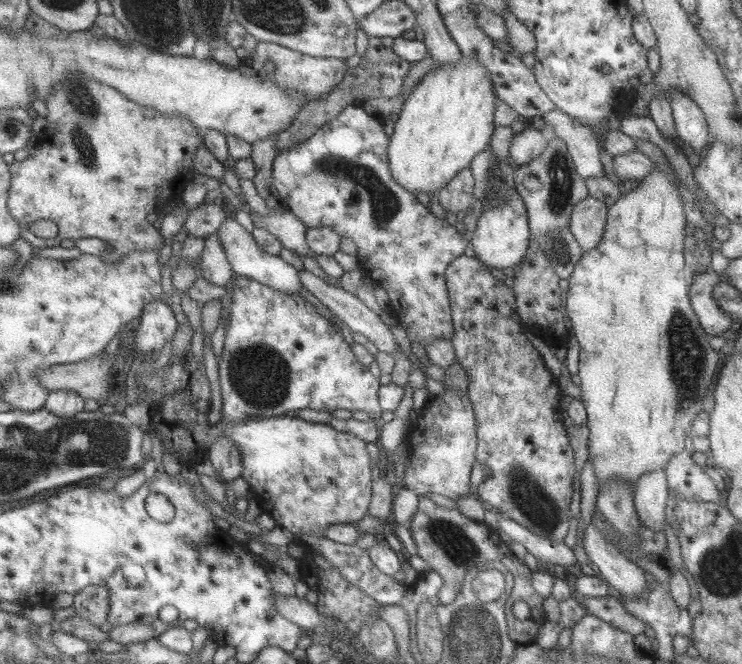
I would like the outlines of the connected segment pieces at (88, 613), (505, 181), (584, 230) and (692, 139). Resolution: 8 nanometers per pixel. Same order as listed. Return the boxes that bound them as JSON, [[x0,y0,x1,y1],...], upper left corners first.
[[74,585,111,626],[472,146,517,210],[567,196,607,251],[669,87,711,155]]

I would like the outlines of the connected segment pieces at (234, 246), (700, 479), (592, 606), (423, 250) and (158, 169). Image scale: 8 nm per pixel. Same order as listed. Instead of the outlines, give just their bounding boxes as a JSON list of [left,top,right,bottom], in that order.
[[218,214,305,297],[664,449,725,507],[578,596,647,634],[272,106,472,346],[8,75,204,262]]

